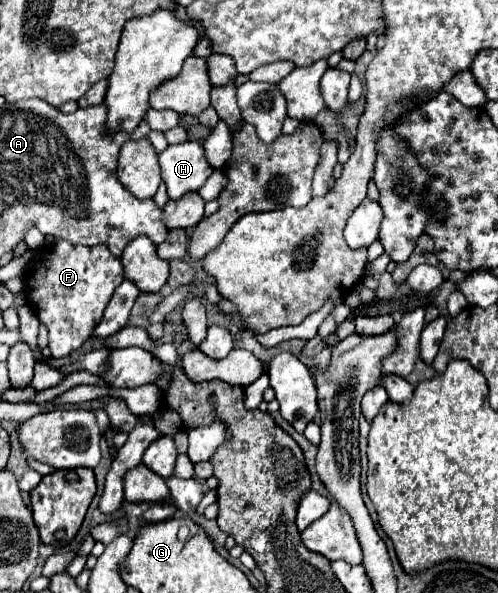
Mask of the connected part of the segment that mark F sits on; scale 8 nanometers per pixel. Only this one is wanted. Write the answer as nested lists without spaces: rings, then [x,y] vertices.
[[[57,240],[53,248],[45,248],[39,262],[31,264],[25,276],[27,302],[33,306],[37,318],[47,324],[53,358],[73,354],[91,338],[115,288],[125,280],[123,264],[105,246],[73,246],[65,240]]]

